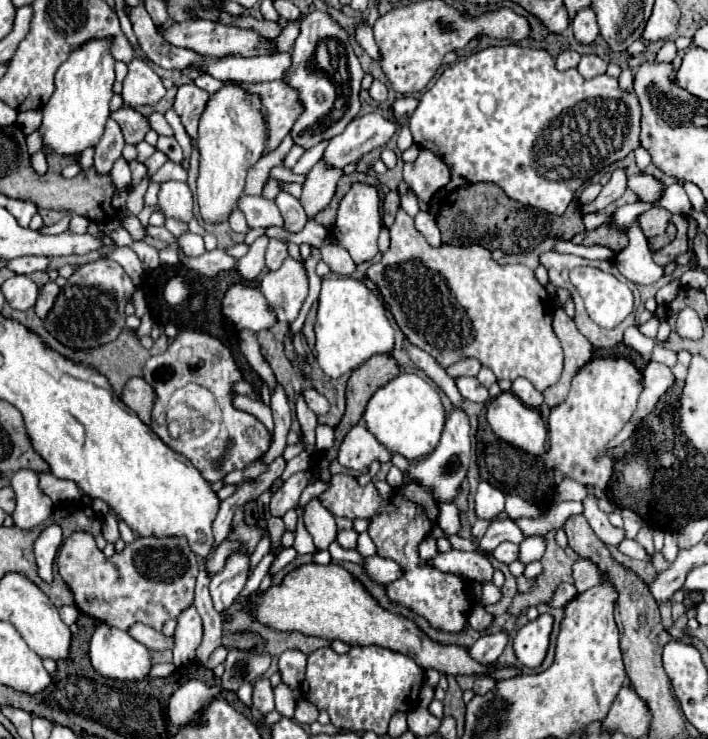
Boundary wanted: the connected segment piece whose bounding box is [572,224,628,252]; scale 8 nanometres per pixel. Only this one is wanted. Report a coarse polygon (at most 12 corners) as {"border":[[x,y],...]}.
{"border":[[602,224],[576,234],[574,244],[604,244],[614,252],[626,248],[624,230]]}

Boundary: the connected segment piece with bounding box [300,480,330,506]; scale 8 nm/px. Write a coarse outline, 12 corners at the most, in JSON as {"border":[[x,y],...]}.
{"border":[[316,480],[308,484],[302,492],[300,506],[314,496],[320,496],[326,488],[330,488],[330,482]]}

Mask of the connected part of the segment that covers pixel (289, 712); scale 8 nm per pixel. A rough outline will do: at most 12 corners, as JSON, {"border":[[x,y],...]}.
{"border":[[274,688],[276,710],[294,718],[296,700],[302,698],[300,688]]}

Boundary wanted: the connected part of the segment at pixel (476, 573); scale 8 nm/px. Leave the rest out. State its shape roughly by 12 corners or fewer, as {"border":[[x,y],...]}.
{"border":[[450,550],[428,560],[442,572],[492,580],[486,552]]}

